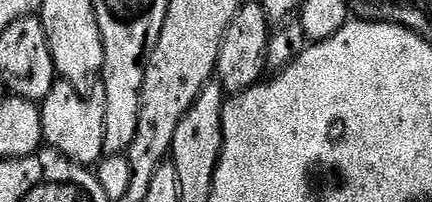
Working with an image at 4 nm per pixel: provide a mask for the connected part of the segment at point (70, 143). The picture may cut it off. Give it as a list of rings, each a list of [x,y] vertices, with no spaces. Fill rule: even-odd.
[[[58,80],[51,91],[40,102],[41,122],[43,123],[43,141],[48,148],[64,155],[76,165],[96,166],[106,156],[103,147],[103,115],[105,114],[104,96],[84,97],[82,90],[71,83]]]

